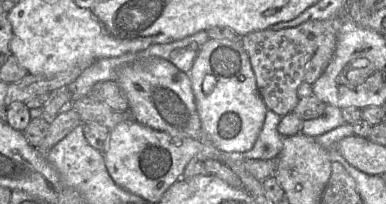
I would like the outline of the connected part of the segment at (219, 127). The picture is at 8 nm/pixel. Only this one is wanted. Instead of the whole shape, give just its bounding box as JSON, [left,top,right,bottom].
[189,36,268,153]

